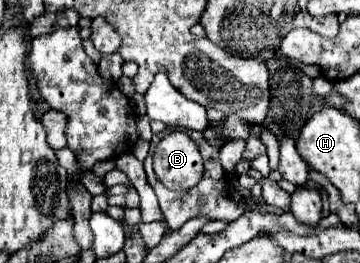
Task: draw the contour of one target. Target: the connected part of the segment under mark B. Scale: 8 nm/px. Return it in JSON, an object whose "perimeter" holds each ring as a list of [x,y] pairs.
{"perimeter":[[[186,133],[166,135],[154,151],[154,173],[172,191],[190,191],[204,173],[202,155]]]}

